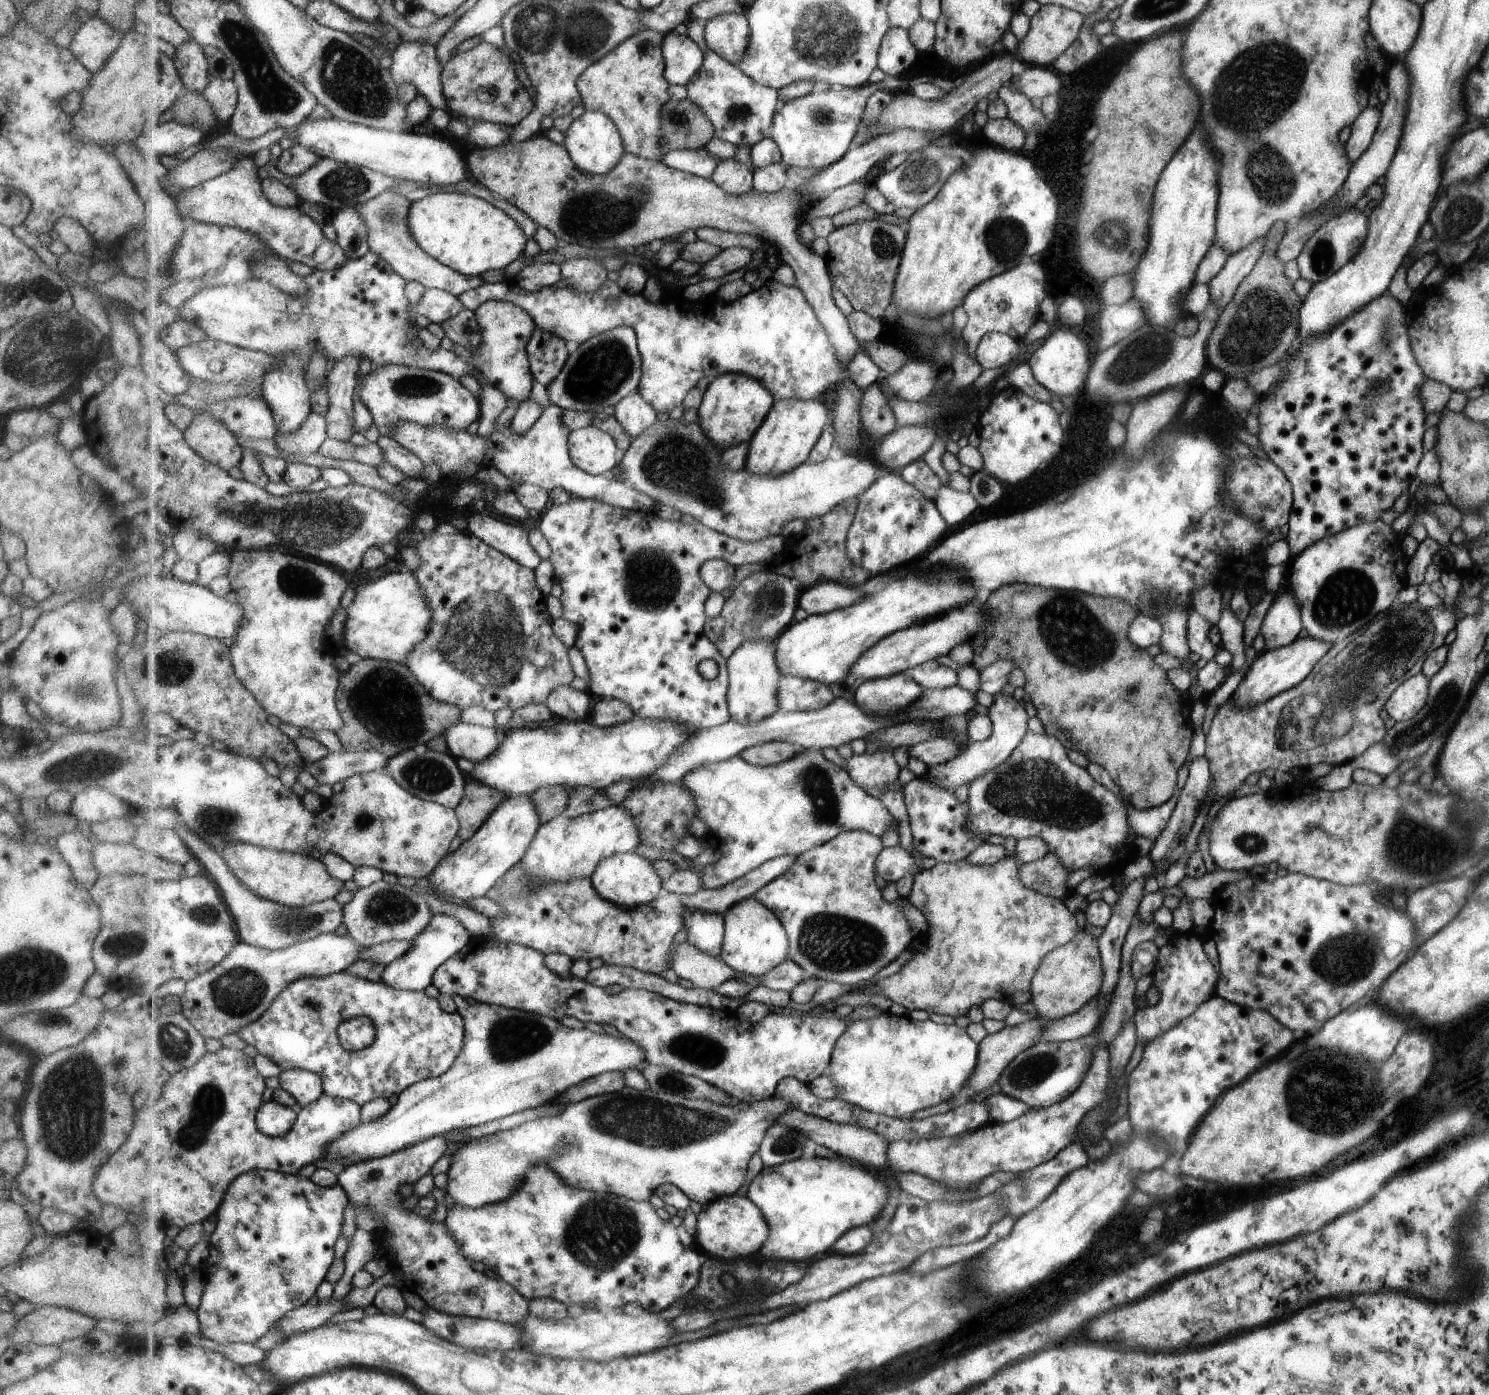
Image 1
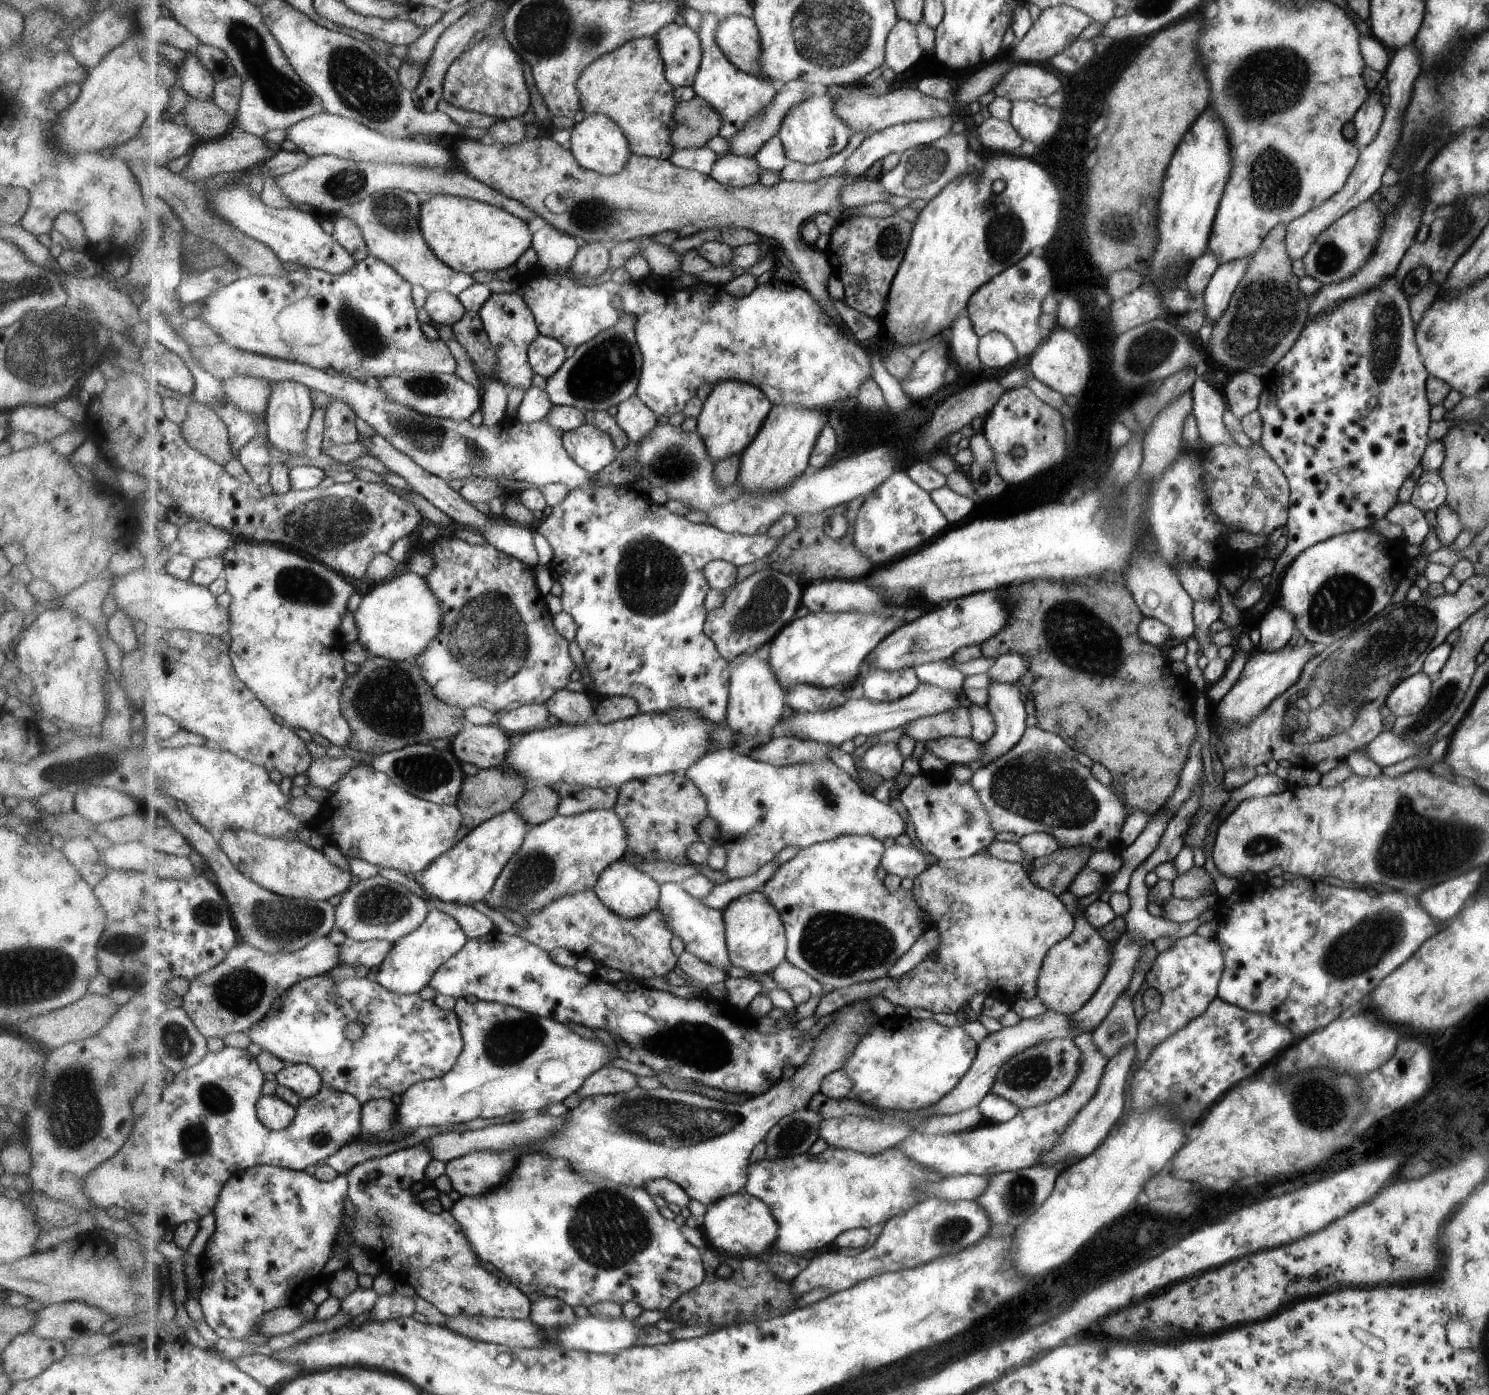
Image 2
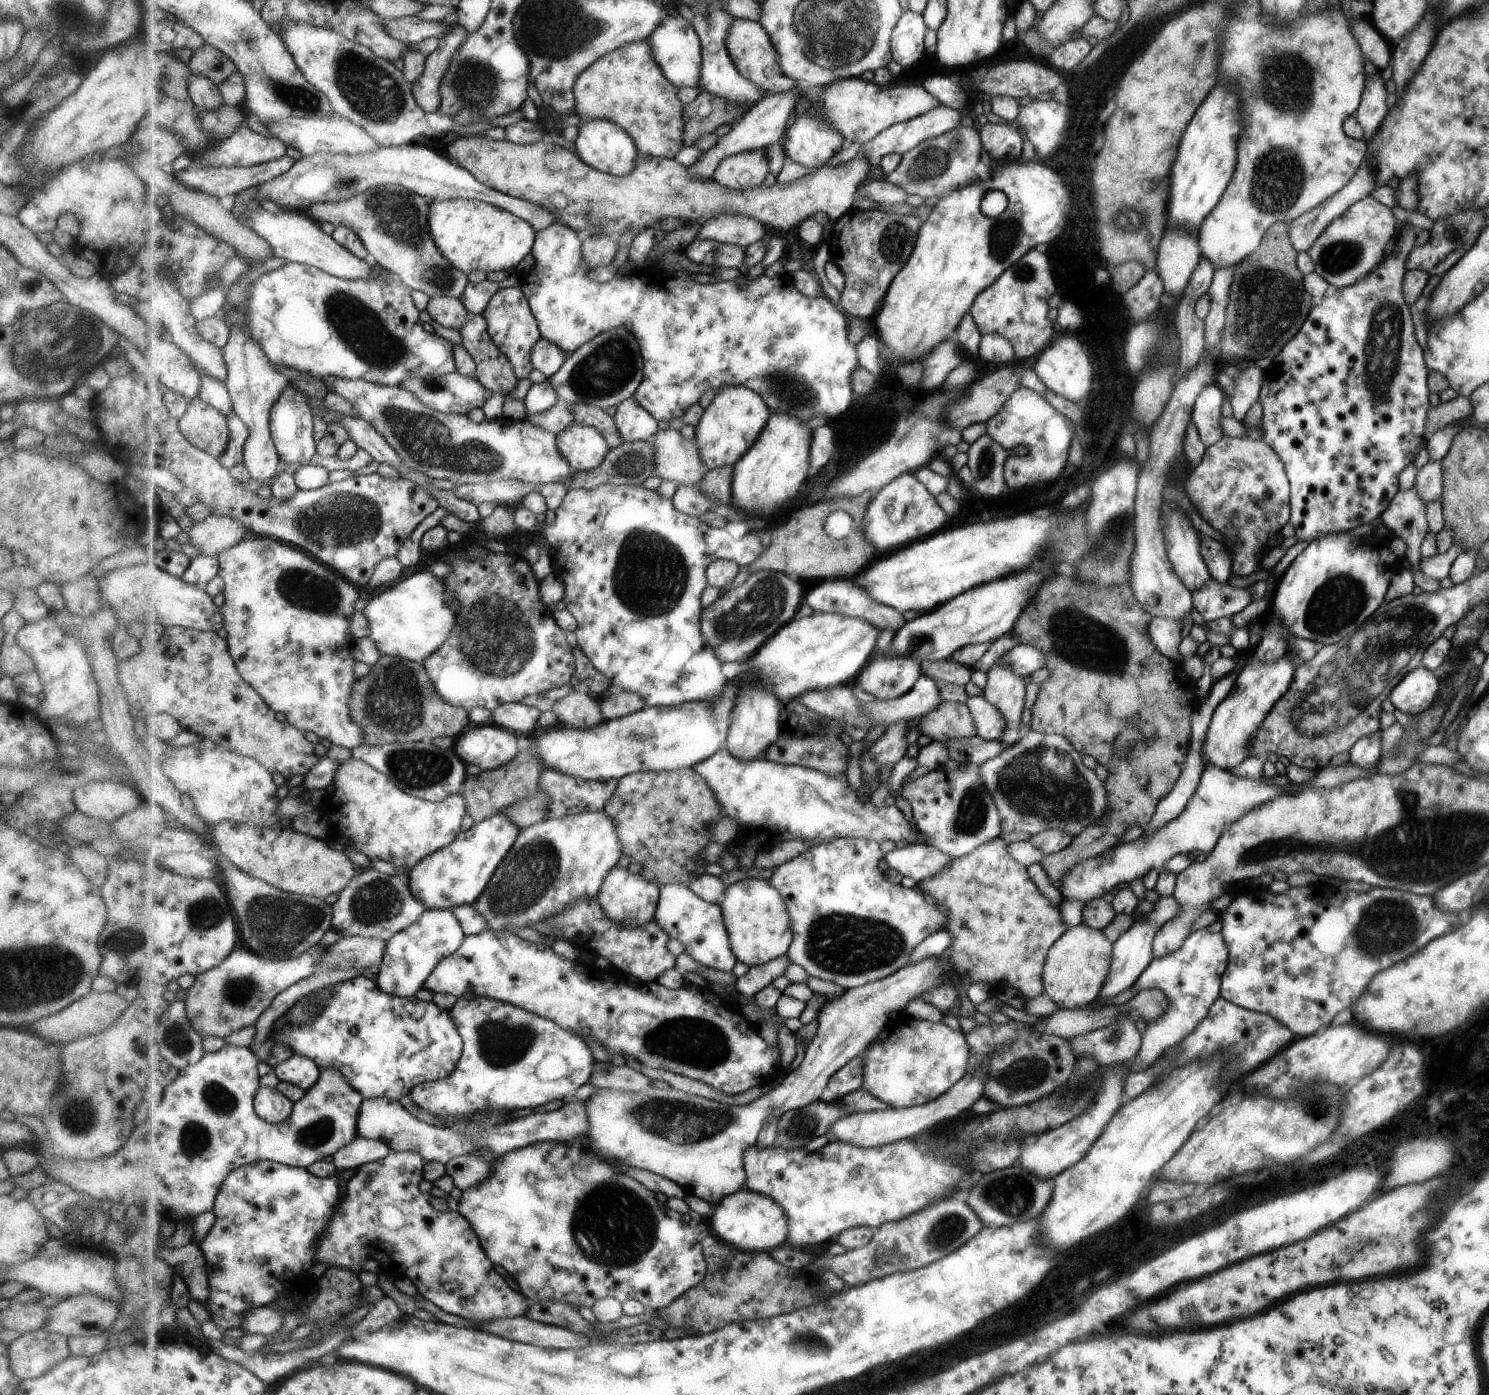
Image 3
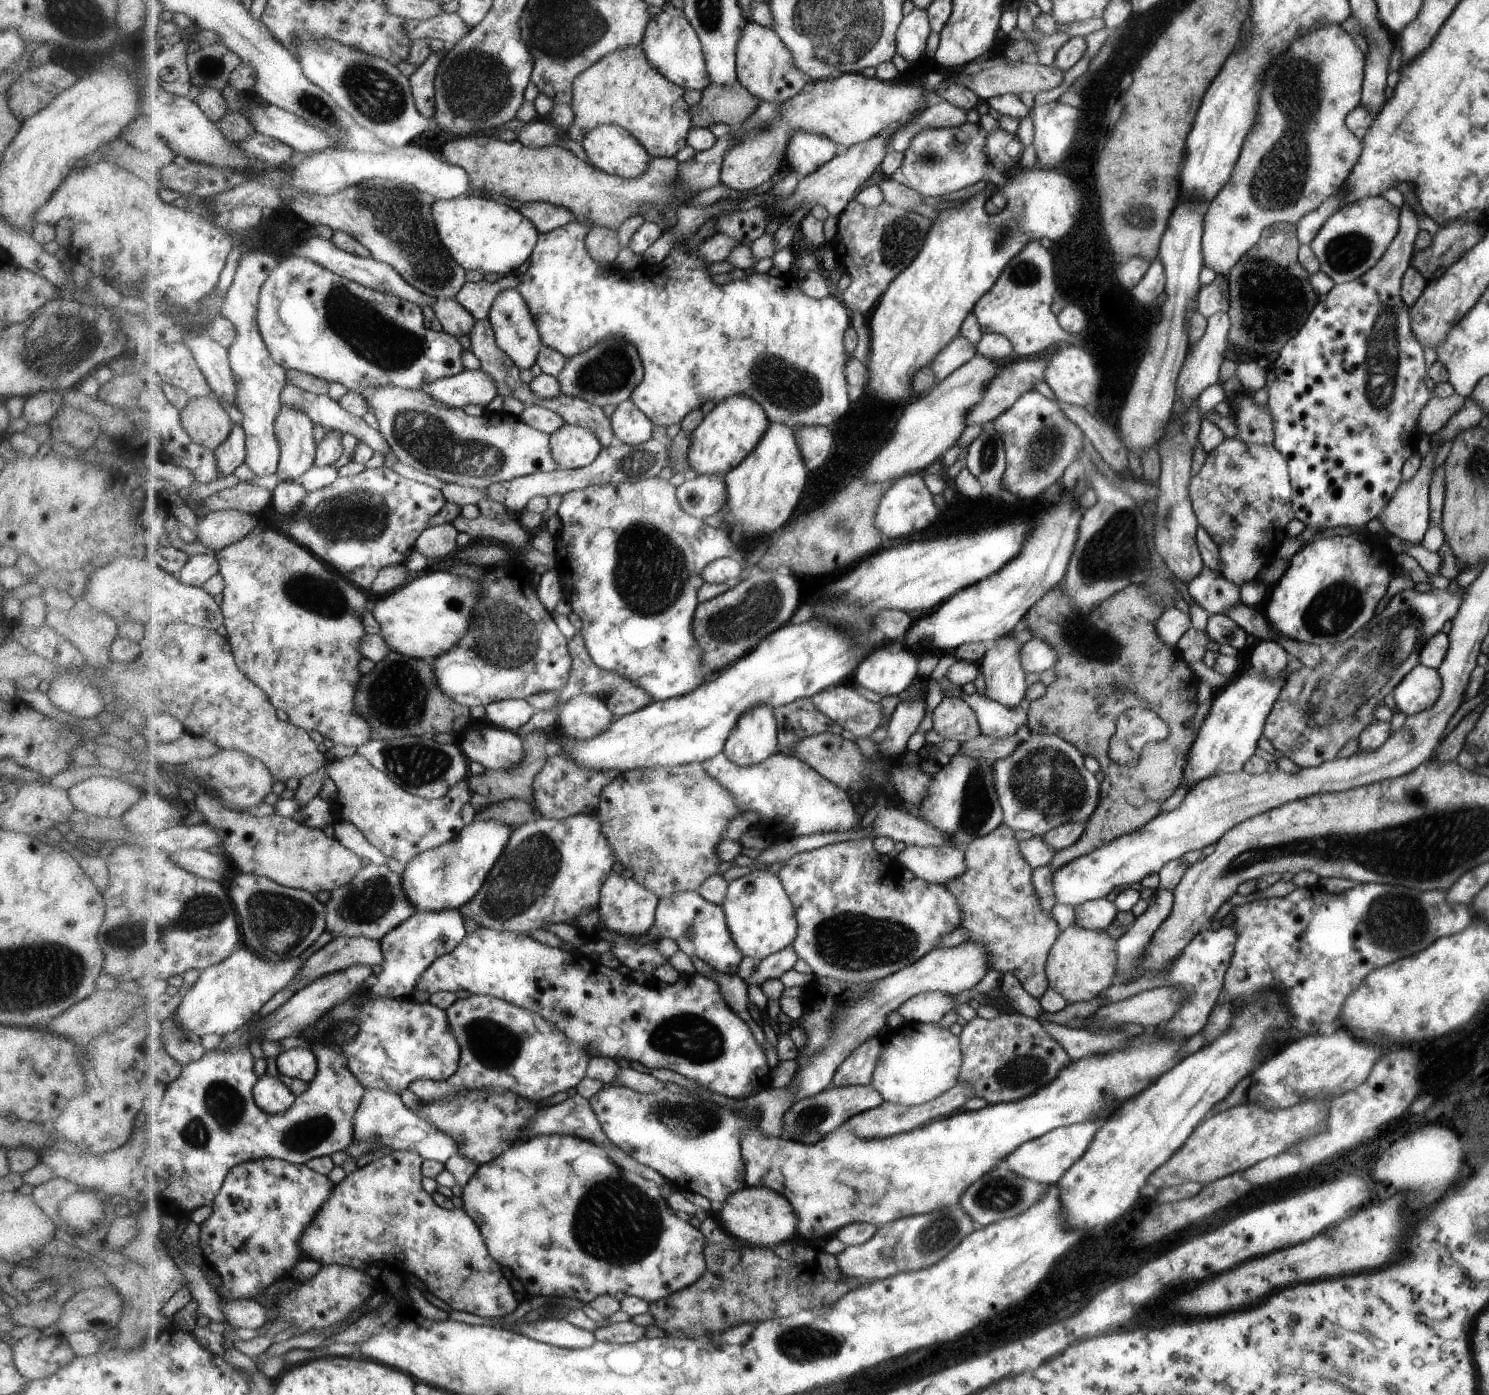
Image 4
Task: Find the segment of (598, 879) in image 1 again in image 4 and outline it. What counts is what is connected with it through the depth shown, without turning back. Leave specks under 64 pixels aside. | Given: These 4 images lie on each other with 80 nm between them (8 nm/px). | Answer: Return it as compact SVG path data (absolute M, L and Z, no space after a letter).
M615 873L610 875L602 887L598 908L607 929L626 936L644 936L655 931L660 897L646 885L640 884L634 877L625 879L620 875Z

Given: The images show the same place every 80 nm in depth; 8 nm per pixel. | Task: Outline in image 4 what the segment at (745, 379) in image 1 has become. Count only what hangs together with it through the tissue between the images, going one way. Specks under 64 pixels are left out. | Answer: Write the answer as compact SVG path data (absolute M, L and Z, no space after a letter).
M735 394L723 402L715 402L713 411L705 416L701 427L690 438L689 461L698 475L720 475L726 477L758 448L771 425L770 417L753 396Z

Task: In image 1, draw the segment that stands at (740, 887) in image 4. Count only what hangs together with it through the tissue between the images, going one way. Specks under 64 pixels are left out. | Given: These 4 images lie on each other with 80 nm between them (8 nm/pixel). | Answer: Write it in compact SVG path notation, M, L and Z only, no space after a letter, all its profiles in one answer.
M748 897L733 905L724 914L724 920L726 921L726 934L721 959L735 972L759 977L788 960L790 941L787 930L779 922L775 912L771 912L761 902Z

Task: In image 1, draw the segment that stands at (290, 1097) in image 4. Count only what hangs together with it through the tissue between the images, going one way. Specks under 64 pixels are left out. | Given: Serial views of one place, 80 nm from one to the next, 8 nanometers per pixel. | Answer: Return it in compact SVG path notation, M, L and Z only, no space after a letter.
M272 1099L264 1102L259 1108L256 1123L259 1124L259 1131L263 1132L263 1135L281 1138L294 1128L298 1114L298 1109L291 1109Z

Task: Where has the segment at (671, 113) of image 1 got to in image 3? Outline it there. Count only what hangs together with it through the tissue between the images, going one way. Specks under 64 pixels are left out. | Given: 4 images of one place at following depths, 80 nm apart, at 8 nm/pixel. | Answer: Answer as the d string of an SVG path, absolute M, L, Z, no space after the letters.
M702 91L695 102L683 108L685 118L683 144L693 146L697 138L713 134L717 128L725 124L738 123L746 116L747 110L749 108L741 106L739 102L729 102Z

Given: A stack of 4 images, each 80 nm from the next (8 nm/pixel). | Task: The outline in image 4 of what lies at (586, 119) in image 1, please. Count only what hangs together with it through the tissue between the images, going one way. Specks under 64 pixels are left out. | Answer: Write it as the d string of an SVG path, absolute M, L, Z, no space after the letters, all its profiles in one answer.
M601 124L585 133L580 143L591 164L607 174L616 175L625 179L635 179L647 172L647 164L651 163L651 154L643 144L625 128L615 124Z

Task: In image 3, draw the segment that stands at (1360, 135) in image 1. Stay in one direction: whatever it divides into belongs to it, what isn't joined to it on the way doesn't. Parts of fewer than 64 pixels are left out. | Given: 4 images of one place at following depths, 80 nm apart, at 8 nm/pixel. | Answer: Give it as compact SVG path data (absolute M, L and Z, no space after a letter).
M1380 72L1367 76L1367 86L1363 88L1362 100L1358 109L1354 112L1358 126L1361 126L1361 140L1367 144L1371 142L1371 136L1379 130L1379 124L1383 124L1383 118L1387 116L1385 106L1385 88Z

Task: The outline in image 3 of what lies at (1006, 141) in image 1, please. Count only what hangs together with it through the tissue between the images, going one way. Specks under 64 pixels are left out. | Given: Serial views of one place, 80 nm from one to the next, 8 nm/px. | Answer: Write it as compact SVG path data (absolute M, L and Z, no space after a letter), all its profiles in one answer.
M986 122L983 126L979 125L979 140L986 156L990 155L997 161L1020 159L1023 142L1016 128L1009 124Z

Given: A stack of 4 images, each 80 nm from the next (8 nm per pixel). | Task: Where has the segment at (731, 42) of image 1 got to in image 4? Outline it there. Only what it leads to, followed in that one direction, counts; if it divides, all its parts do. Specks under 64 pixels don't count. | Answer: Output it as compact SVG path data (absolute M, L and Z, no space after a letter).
M748 21L743 30L743 39L738 45L738 76L739 83L743 84L754 96L762 101L794 99L811 85L803 72L795 68L794 57L785 42L779 38L774 28L765 27Z

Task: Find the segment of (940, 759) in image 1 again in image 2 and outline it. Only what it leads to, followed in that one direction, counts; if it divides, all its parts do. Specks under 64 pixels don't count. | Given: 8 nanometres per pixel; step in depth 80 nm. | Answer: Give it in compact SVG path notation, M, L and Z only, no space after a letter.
M946 737L940 740L927 741L926 750L931 750L939 758L947 760L949 765L970 766L983 754L981 744L971 738Z

